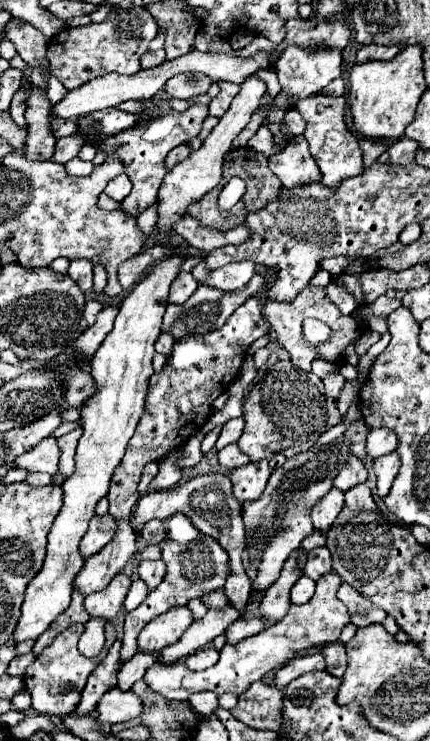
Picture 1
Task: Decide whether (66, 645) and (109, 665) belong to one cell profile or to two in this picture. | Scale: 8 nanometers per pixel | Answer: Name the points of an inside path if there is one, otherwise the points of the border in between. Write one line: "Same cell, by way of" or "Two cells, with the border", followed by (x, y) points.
Two cells, with the border (72, 715), (80, 705), (81, 693), (84, 691), (88, 678), (91, 676), (94, 668), (106, 657), (108, 650), (115, 645)

